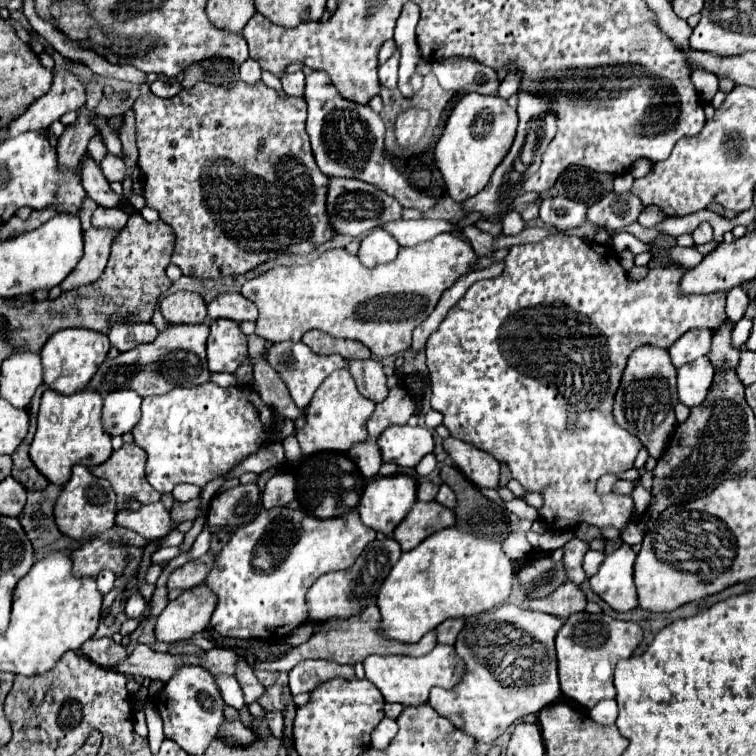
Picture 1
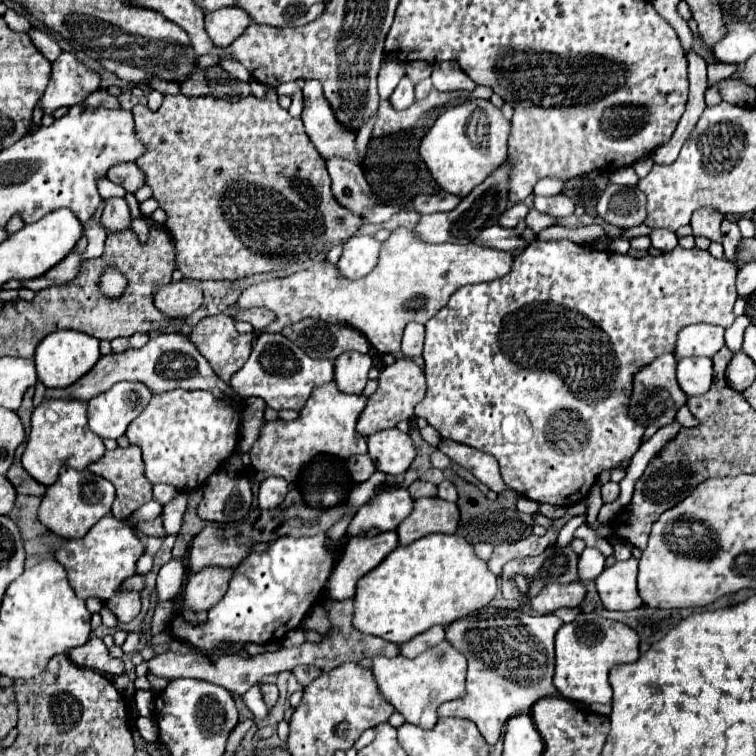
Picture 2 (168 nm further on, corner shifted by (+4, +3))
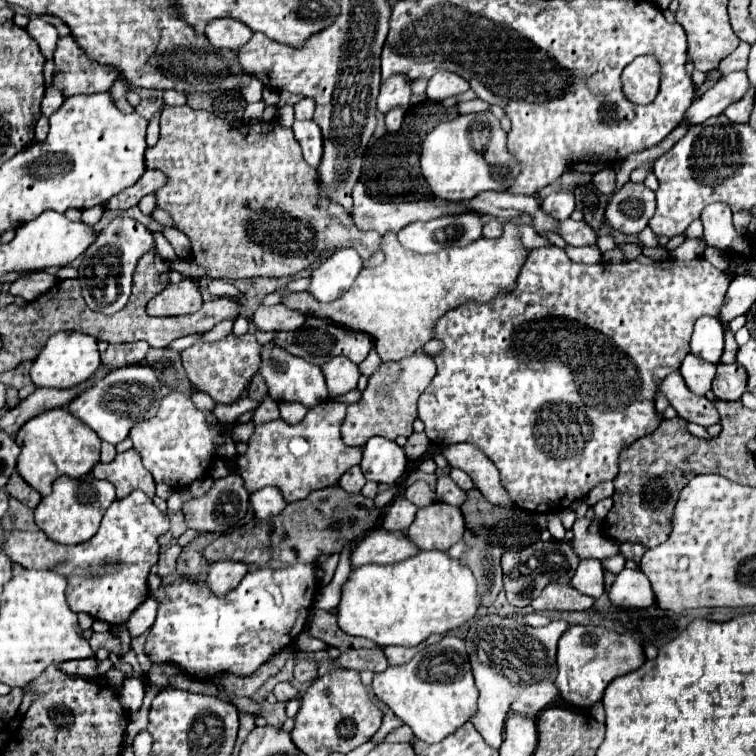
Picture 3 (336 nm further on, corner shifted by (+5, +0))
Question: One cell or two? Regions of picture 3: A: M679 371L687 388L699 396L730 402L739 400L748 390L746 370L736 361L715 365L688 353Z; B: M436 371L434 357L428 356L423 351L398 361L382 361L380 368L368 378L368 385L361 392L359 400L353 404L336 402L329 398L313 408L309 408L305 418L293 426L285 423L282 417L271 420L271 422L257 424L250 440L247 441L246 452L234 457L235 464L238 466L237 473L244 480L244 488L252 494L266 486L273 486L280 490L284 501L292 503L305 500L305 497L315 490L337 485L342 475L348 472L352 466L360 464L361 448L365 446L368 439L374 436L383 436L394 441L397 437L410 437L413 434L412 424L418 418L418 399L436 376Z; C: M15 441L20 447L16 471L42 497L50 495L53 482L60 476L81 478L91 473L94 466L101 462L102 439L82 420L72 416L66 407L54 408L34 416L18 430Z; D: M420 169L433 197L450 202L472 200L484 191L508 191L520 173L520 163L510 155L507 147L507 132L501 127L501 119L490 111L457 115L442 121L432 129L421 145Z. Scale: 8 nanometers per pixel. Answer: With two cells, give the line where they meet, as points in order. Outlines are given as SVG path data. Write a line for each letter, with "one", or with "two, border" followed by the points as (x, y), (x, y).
A: two, border (717, 365), (710, 384), (710, 395)
B: two, border (349, 405), (345, 409), (345, 415), (341, 422), (341, 439), (347, 445), (360, 448)
C: one
D: one

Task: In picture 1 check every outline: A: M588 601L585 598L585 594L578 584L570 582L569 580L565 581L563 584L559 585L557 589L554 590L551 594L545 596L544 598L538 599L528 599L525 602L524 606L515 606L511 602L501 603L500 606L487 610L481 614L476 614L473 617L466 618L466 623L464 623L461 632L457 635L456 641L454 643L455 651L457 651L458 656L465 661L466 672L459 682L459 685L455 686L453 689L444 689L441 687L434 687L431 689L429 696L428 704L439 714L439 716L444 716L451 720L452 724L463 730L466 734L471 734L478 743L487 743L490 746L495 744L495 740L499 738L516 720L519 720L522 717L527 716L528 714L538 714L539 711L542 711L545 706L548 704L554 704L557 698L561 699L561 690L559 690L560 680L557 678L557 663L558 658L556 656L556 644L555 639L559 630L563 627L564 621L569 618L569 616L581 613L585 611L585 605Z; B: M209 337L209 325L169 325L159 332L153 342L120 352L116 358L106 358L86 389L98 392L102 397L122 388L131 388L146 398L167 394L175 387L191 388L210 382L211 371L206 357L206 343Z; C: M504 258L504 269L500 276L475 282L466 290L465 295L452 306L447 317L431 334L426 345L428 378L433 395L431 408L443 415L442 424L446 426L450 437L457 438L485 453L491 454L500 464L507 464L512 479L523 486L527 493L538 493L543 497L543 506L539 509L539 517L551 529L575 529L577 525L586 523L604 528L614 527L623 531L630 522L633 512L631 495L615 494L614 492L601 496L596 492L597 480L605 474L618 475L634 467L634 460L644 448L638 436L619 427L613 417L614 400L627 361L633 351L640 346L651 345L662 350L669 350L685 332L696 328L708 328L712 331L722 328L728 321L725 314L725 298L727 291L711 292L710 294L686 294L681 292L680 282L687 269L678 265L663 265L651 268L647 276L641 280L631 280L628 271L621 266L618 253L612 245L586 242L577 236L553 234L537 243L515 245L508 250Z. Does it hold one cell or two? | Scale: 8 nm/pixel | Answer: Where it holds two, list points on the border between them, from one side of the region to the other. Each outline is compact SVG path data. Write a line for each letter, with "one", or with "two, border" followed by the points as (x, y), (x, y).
A: two, border (524, 605), (537, 611), (556, 615), (563, 621)
B: one
C: one

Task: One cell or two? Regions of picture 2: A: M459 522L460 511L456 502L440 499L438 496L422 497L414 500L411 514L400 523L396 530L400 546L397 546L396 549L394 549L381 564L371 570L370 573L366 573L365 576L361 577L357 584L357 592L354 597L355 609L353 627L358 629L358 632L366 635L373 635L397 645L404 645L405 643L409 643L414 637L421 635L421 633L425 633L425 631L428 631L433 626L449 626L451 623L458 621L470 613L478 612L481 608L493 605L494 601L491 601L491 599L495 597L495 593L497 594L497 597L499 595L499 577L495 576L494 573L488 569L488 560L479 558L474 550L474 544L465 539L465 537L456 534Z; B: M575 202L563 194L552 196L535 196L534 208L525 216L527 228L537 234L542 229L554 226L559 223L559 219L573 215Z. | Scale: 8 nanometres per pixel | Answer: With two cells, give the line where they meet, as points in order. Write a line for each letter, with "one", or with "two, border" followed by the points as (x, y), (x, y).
A: two, border (455, 534), (434, 532), (425, 534), (406, 545), (400, 546)
B: two, border (534, 208), (554, 216), (558, 220)

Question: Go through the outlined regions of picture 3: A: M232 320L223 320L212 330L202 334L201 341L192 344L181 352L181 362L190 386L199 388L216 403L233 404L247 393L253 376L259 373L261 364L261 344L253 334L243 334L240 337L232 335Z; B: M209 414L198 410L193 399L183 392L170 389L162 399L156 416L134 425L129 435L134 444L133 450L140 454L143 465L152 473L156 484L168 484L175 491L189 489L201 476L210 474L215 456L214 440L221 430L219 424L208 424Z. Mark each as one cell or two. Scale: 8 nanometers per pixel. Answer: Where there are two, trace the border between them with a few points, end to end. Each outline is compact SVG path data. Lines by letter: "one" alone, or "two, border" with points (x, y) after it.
A: two, border (230, 334), (218, 340), (201, 341)
B: one

